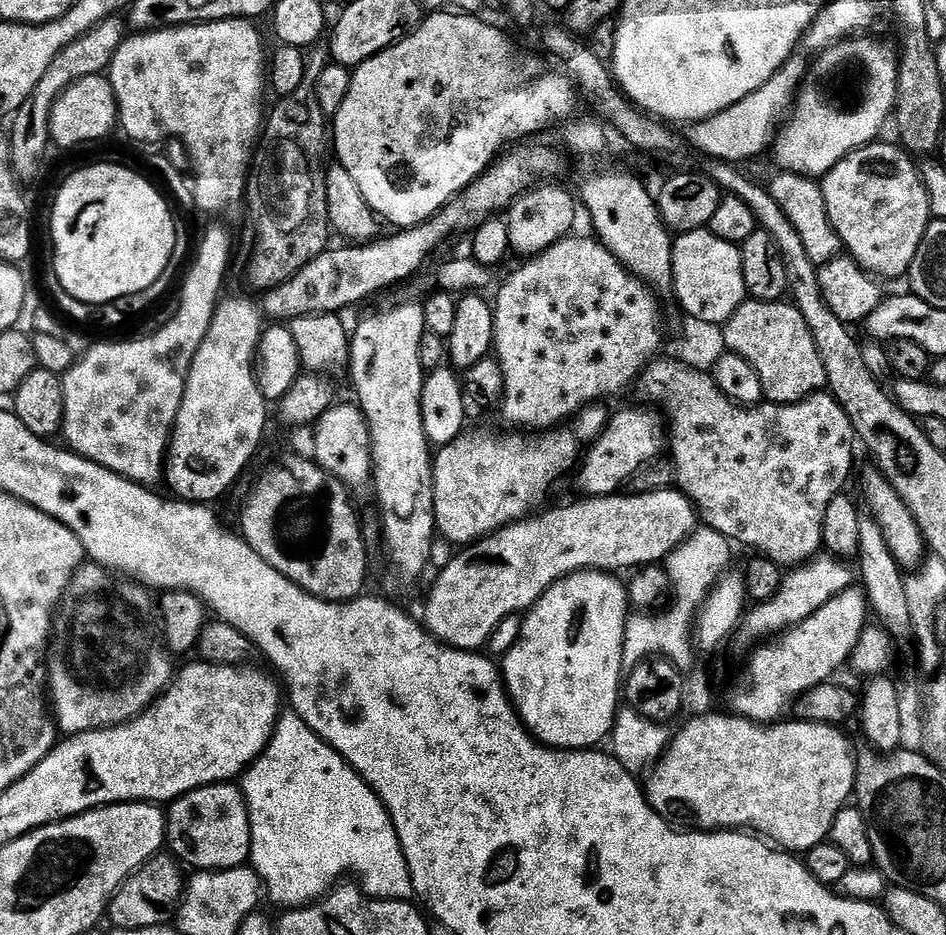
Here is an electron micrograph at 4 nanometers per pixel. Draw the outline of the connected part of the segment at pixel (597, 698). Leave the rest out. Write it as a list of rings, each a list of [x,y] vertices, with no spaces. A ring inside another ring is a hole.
[[[575,572],[573,576],[566,576],[554,586],[546,590],[544,597],[524,616],[522,634],[516,645],[502,658],[502,679],[508,693],[508,699],[519,716],[521,724],[528,729],[533,740],[553,750],[592,750],[611,737],[617,723],[616,703],[622,700],[622,673],[626,668],[624,659],[624,626],[630,619],[630,601],[628,589],[623,583],[619,584],[615,575],[606,572]]]

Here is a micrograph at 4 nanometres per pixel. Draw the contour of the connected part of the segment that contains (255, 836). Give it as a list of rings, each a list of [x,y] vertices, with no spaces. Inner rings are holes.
[[[291,710],[285,711],[281,715],[276,723],[276,731],[272,733],[272,739],[268,741],[268,747],[264,749],[260,759],[243,773],[243,780],[242,791],[245,800],[248,802],[248,817],[252,827],[252,855],[250,857],[250,864],[256,875],[260,877],[267,895],[269,892],[278,903],[288,904],[284,906],[304,906],[309,902],[319,901],[341,879],[339,876],[343,872],[353,872],[357,876],[355,879],[358,881],[359,887],[363,888],[365,893],[371,896],[373,900],[408,900],[413,895],[414,891],[408,863],[404,857],[404,851],[400,845],[400,839],[396,833],[392,816],[385,810],[384,803],[377,796],[376,791],[352,769],[352,765],[344,757],[339,756],[324,741],[322,736],[317,736],[301,716],[296,715]]]

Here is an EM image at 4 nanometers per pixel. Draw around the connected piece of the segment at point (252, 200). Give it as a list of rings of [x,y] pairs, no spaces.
[[[316,46],[307,53],[304,62],[304,77],[302,78],[302,86],[298,86],[298,90],[294,90],[294,94],[283,97],[279,101],[280,105],[276,109],[269,111],[266,116],[266,123],[262,128],[262,144],[264,140],[264,153],[259,153],[258,158],[253,159],[246,181],[246,205],[252,211],[252,224],[256,227],[256,245],[252,248],[252,276],[256,279],[256,284],[263,290],[271,290],[285,284],[290,278],[294,278],[294,274],[298,274],[298,270],[305,268],[310,262],[314,262],[314,258],[318,258],[323,252],[329,251],[328,236],[333,235],[332,223],[330,222],[330,214],[328,213],[328,203],[326,202],[326,163],[324,159],[330,156],[330,120],[324,115],[322,106],[318,106],[318,94],[316,93],[316,83],[318,77],[322,75],[322,70],[330,62],[330,52],[327,47],[320,48]]]

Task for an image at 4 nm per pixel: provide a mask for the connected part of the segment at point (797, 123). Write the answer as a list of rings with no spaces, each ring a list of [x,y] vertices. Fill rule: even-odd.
[[[856,42],[841,43],[825,51],[817,64],[815,61],[814,71],[798,94],[788,126],[774,141],[776,160],[783,171],[823,178],[841,158],[873,143],[884,123],[889,123],[896,107],[897,61],[884,48],[852,43]]]

